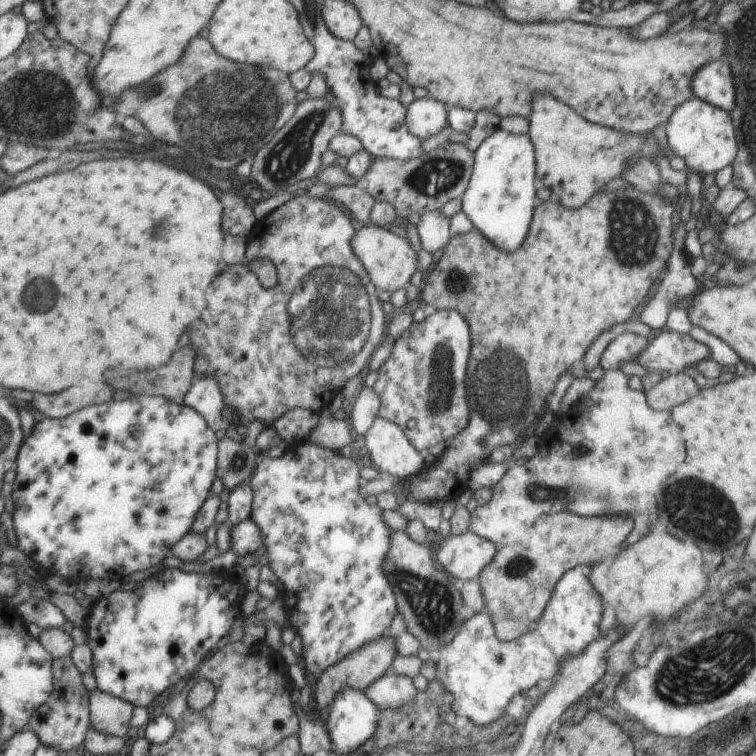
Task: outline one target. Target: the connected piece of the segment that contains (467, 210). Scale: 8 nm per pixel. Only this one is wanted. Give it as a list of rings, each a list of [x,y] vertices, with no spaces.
[[[498,128],[475,150],[473,171],[461,197],[461,210],[468,216],[473,228],[484,235],[496,248],[504,252],[514,252],[526,238],[530,220],[540,203],[535,173],[535,148],[528,135],[515,135]]]

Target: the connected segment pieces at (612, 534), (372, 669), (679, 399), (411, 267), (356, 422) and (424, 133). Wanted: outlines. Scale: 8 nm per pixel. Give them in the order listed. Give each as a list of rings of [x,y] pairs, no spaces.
[[[570,512],[540,515],[534,524],[532,534],[523,543],[504,545],[499,547],[495,557],[487,564],[478,576],[485,600],[485,609],[488,610],[495,628],[496,637],[501,641],[511,641],[526,634],[535,622],[543,615],[546,605],[551,599],[552,591],[564,572],[572,570],[578,565],[602,564],[610,561],[628,548],[631,541],[632,520],[624,516],[576,516]]]
[[[388,633],[382,639],[372,641],[360,650],[349,654],[345,659],[326,669],[316,681],[316,690],[312,691],[315,700],[316,712],[326,714],[332,704],[337,692],[341,689],[354,689],[365,692],[365,690],[375,681],[381,679],[391,670],[391,664],[396,657],[393,640]]]
[[[680,373],[669,375],[668,378],[658,380],[654,386],[645,393],[651,409],[657,411],[672,410],[694,398],[701,388],[689,375]]]
[[[372,222],[355,230],[351,247],[362,266],[367,270],[374,286],[386,292],[406,288],[410,278],[419,268],[418,256],[414,253],[408,239],[396,235],[386,227],[376,226]]]
[[[363,386],[355,402],[347,405],[348,420],[352,430],[359,441],[366,434],[366,431],[372,426],[374,419],[379,414],[381,402],[373,387]]]
[[[430,96],[414,99],[407,108],[407,129],[421,141],[428,140],[448,126],[447,113],[447,106],[438,99]]]

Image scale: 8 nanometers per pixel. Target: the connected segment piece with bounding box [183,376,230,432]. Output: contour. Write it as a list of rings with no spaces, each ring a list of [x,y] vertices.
[[[214,376],[205,379],[194,377],[190,390],[183,398],[183,405],[193,408],[214,432],[230,428],[223,417],[225,402]]]

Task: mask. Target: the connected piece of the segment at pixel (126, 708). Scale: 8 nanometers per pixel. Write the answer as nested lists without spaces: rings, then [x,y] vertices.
[[[100,688],[89,691],[89,721],[102,734],[126,738],[134,705]]]

